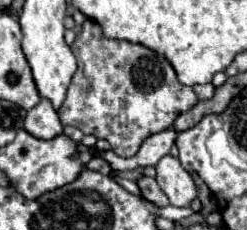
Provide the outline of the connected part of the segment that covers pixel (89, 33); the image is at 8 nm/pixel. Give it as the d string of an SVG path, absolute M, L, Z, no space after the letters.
M91 19L83 23L71 51L77 57L77 71L59 107L59 119L63 125L73 125L85 135L107 139L119 157L133 157L147 137L169 129L179 113L185 113L199 101L193 87L177 81L171 63L163 55L145 45L107 39Z

